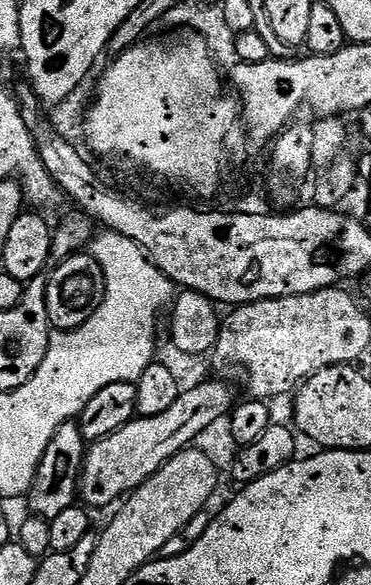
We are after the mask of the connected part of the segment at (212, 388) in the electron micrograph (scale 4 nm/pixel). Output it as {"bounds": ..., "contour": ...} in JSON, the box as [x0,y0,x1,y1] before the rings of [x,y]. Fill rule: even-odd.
{"bounds":[80,383,236,508],"contour":[[[198,383],[179,394],[172,406],[164,409],[164,413],[156,413],[156,417],[147,415],[136,417],[124,429],[104,437],[87,450],[86,462],[82,464],[82,477],[80,480],[80,499],[87,508],[106,507],[109,503],[117,504],[119,500],[135,491],[140,484],[148,481],[156,472],[164,466],[172,457],[176,457],[181,451],[191,446],[193,439],[198,439],[213,423],[218,423],[227,418],[236,406],[234,391],[226,383]]]}

